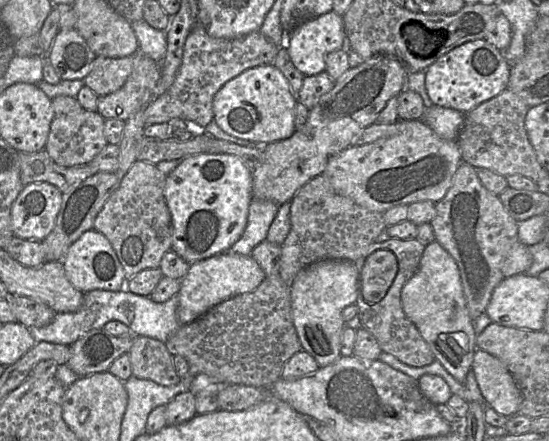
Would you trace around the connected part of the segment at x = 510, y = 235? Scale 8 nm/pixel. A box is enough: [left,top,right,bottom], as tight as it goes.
[430,161,519,321]

